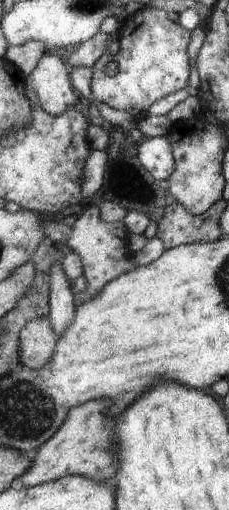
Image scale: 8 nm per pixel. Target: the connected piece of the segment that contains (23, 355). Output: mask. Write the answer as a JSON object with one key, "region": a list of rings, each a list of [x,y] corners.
{"region":[[[42,316],[28,322],[20,330],[20,344],[18,344],[20,364],[32,370],[46,366],[52,360],[52,352],[56,346],[55,338],[50,316]]]}

